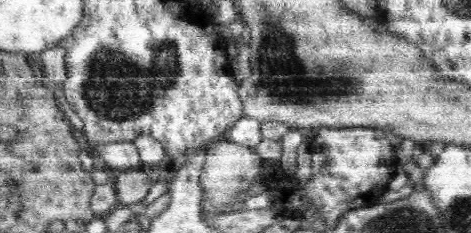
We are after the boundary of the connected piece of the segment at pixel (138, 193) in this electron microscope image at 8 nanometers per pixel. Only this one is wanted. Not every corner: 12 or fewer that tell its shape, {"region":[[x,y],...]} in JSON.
{"region":[[145,172],[114,173],[119,205],[146,197],[151,180]]}

